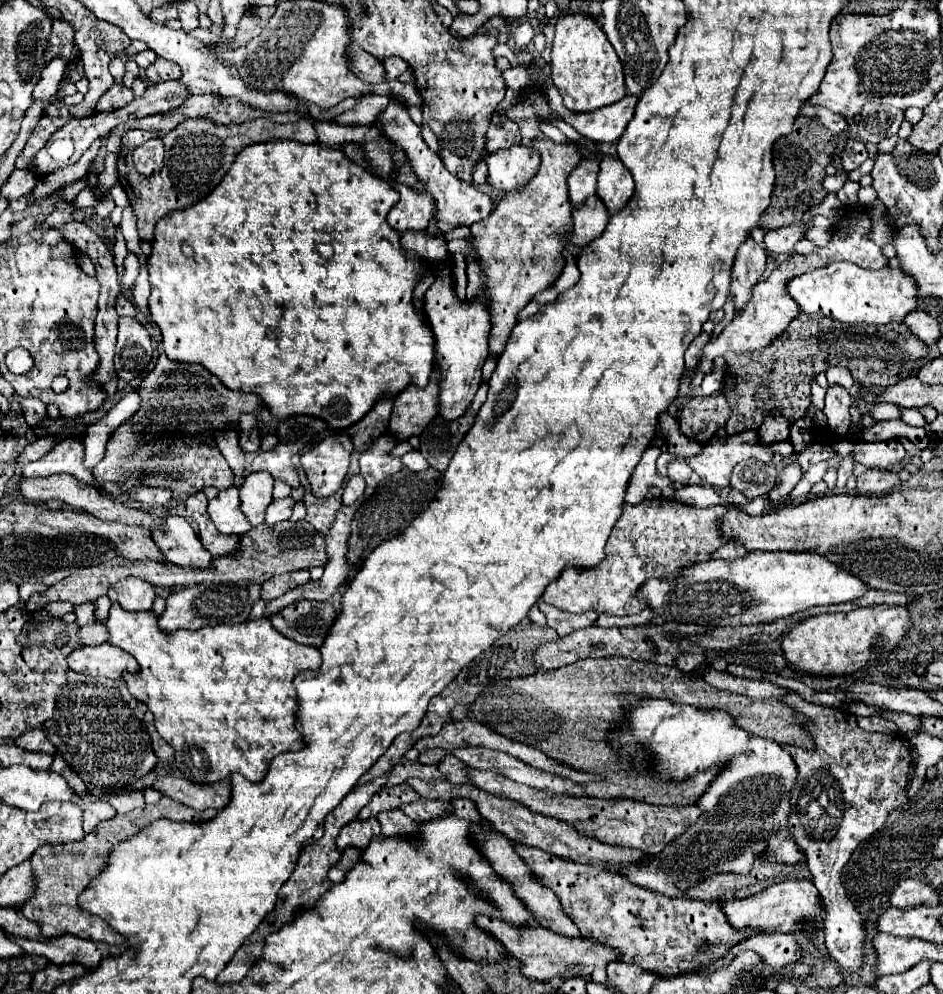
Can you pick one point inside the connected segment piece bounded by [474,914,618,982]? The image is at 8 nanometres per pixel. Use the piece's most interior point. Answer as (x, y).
(543, 954)

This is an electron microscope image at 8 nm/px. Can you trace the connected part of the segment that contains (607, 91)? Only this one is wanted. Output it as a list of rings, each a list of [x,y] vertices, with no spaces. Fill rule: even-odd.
[[[566,14],[558,18],[550,70],[552,82],[564,98],[564,106],[574,114],[598,110],[626,96],[622,64],[616,60],[616,52],[608,44],[600,24],[588,14]]]

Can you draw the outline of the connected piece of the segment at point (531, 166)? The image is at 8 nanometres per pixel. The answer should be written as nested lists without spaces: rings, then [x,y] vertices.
[[[510,146],[486,156],[488,182],[500,192],[512,192],[526,184],[540,166],[540,154],[530,146]]]

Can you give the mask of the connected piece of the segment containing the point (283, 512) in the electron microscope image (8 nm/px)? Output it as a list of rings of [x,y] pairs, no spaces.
[[[280,498],[280,500],[274,500],[268,508],[266,508],[266,520],[264,524],[268,528],[276,526],[278,522],[284,522],[290,518],[292,514],[292,506],[294,506],[294,500],[292,498]]]

